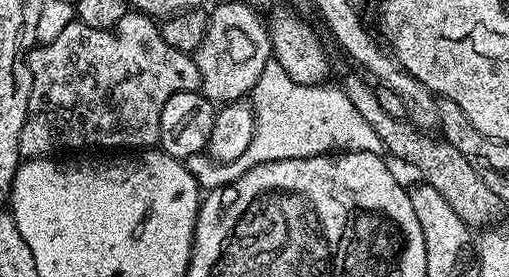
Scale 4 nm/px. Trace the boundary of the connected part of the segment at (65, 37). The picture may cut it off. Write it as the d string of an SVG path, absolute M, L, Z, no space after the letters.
M150 18L143 19L143 24L138 29L130 28L127 32L118 32L109 28L93 28L81 22L75 22L64 26L64 30L53 42L47 44L38 44L34 49L29 49L26 65L30 67L32 74L32 90L28 98L28 114L24 122L24 130L20 134L18 143L18 154L22 158L46 158L57 148L82 148L86 140L82 136L98 136L94 144L98 148L110 148L106 150L150 150L158 144L160 138L160 110L164 110L164 102L177 92L196 92L202 87L202 79L198 73L193 57L184 52L179 52L176 48L171 48L167 40L163 40L161 31L156 27L155 21Z

